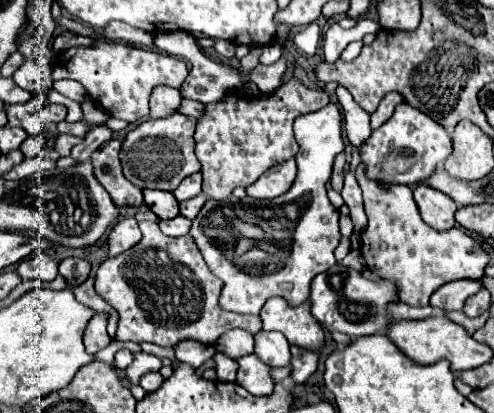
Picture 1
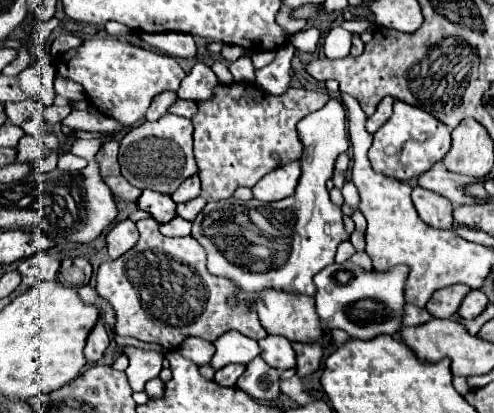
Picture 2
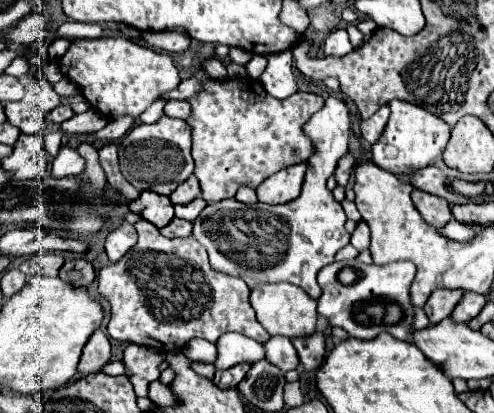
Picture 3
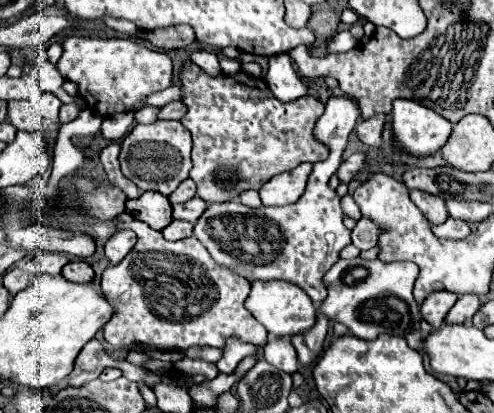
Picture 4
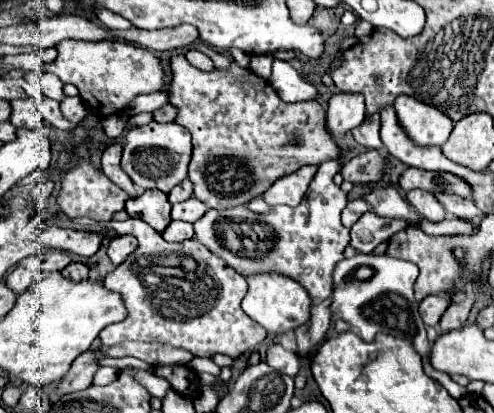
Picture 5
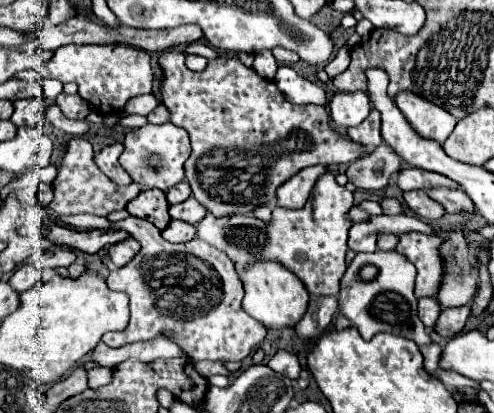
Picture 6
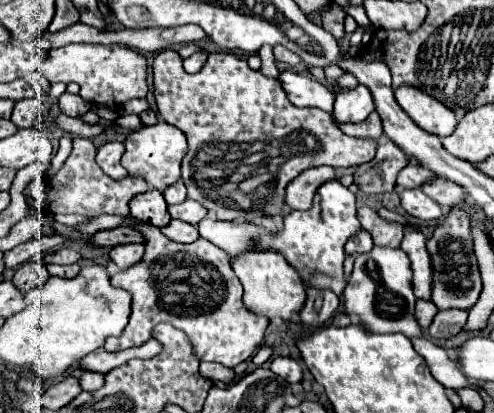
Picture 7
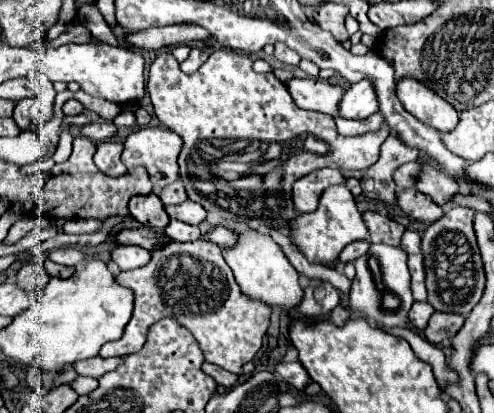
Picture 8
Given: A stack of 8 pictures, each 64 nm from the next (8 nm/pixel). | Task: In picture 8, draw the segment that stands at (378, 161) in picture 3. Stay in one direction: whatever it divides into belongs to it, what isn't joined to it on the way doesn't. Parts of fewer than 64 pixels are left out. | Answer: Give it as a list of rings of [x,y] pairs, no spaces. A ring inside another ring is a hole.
[[[412,76],[398,80],[396,94],[410,114],[440,132],[450,132],[458,124],[458,112],[454,106]]]

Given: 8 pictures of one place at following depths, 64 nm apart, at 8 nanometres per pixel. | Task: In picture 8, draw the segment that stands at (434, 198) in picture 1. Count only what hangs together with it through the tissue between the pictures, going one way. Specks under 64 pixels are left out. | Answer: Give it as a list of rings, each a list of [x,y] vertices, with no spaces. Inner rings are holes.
[[[406,188],[406,190],[398,190],[396,192],[396,202],[400,206],[400,210],[420,222],[434,222],[436,218],[440,218],[444,214],[444,208],[440,208],[438,204],[434,204],[428,196],[424,196],[422,192],[418,192],[416,188]]]

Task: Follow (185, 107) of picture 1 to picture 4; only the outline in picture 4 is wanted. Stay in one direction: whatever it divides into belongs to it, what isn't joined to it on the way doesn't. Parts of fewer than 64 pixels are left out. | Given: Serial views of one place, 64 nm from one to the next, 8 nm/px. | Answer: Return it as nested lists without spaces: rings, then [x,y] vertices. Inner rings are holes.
[[[178,100],[178,102],[170,102],[170,104],[166,104],[164,108],[160,108],[158,118],[160,118],[160,120],[180,120],[180,116],[184,116],[184,112],[186,112],[186,108],[184,108],[184,104],[180,104],[180,100]]]

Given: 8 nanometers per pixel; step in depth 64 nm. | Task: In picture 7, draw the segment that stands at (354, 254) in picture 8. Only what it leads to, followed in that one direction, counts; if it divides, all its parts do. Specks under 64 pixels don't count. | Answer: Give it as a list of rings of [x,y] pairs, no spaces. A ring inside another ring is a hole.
[[[362,230],[362,232],[358,232],[356,236],[352,236],[348,242],[346,242],[346,246],[344,246],[344,250],[346,250],[346,254],[362,254],[362,252],[368,252],[368,250],[372,250],[372,238],[370,238],[370,234],[366,232],[366,230]]]

